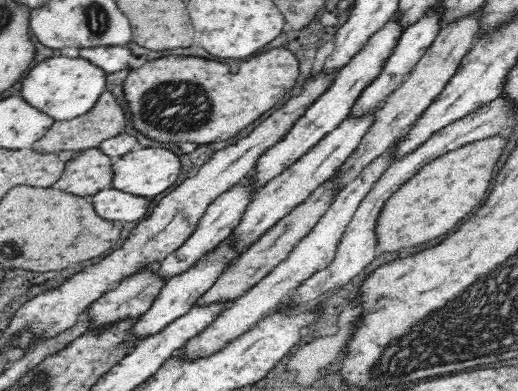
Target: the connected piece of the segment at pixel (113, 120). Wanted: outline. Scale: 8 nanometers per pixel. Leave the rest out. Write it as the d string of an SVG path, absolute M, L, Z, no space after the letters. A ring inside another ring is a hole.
M106 91L100 95L96 106L92 108L86 115L80 115L76 119L70 121L56 121L52 127L46 132L46 135L35 141L31 145L31 149L36 153L46 155L46 153L60 153L61 151L86 151L92 148L98 148L106 139L112 139L116 135L124 133L126 125L126 117L122 112L122 108L116 102L116 99Z

